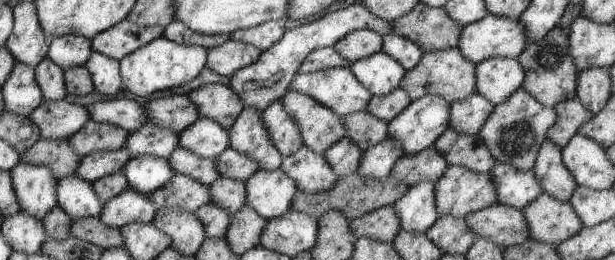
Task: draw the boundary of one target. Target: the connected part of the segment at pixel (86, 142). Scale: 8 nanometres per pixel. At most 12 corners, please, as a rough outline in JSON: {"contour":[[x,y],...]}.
{"contour":[[90,120],[67,142],[83,158],[125,147],[125,128]]}

